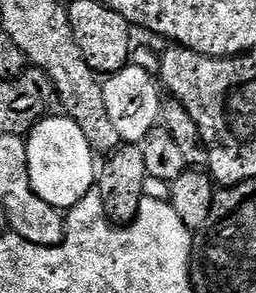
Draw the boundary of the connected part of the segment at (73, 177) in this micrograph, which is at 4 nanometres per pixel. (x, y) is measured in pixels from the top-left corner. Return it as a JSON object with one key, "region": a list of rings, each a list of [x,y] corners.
{"region":[[[48,114],[30,130],[26,139],[29,178],[32,180],[33,190],[45,203],[52,204],[53,207],[66,212],[78,204],[88,192],[94,189],[98,173],[97,163],[95,162],[94,164],[96,152],[88,144],[88,138],[81,131],[80,126],[71,118],[65,114],[59,114],[59,116]]]}

